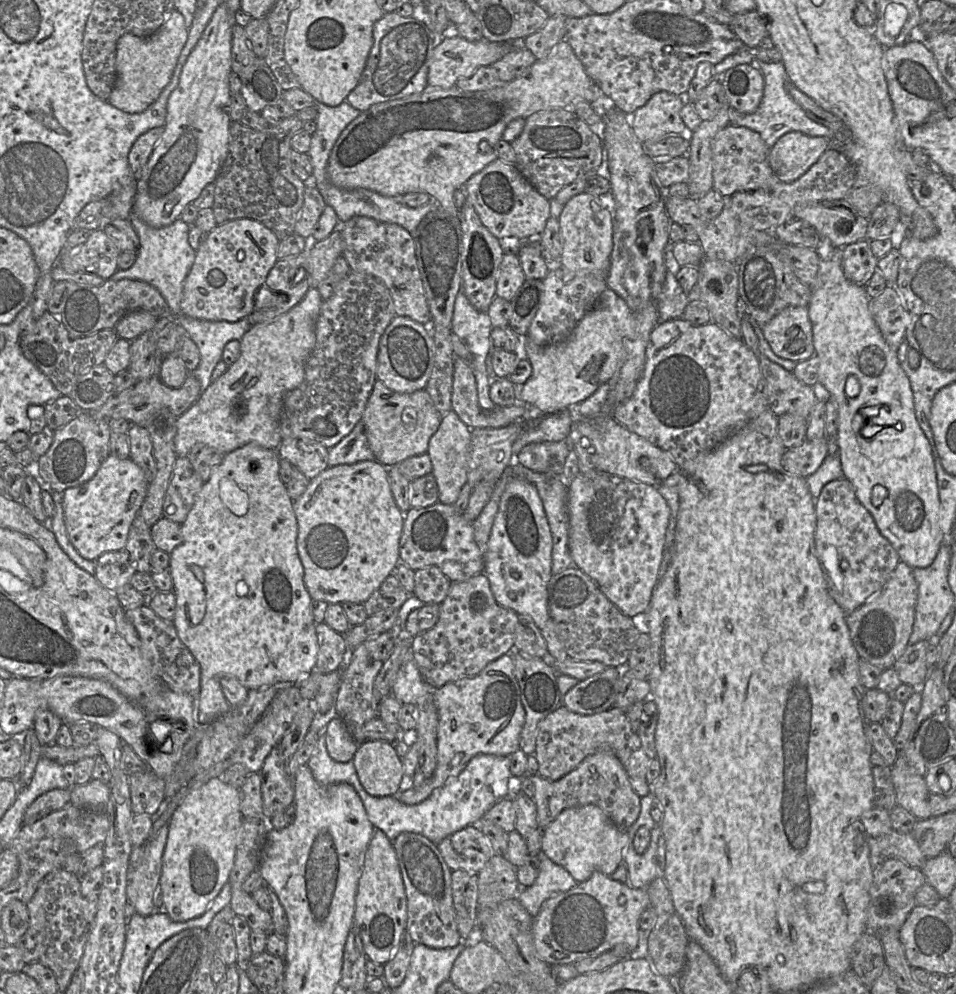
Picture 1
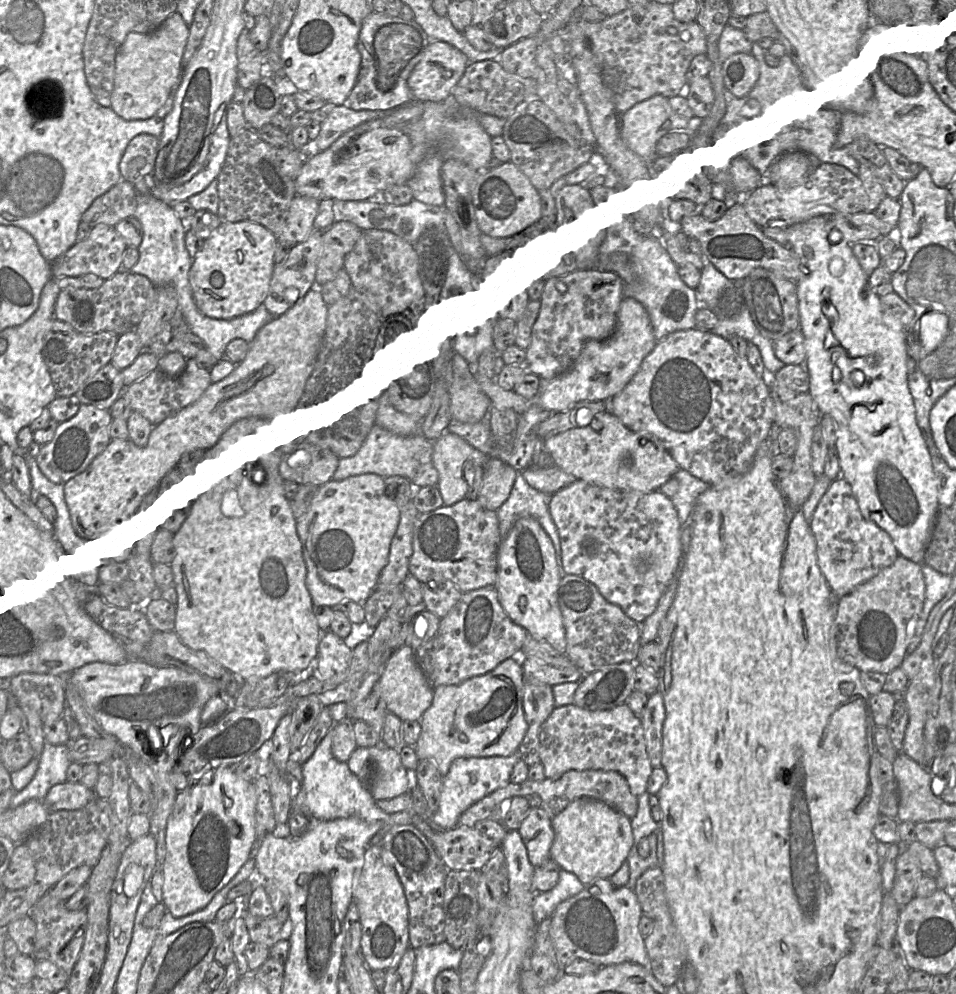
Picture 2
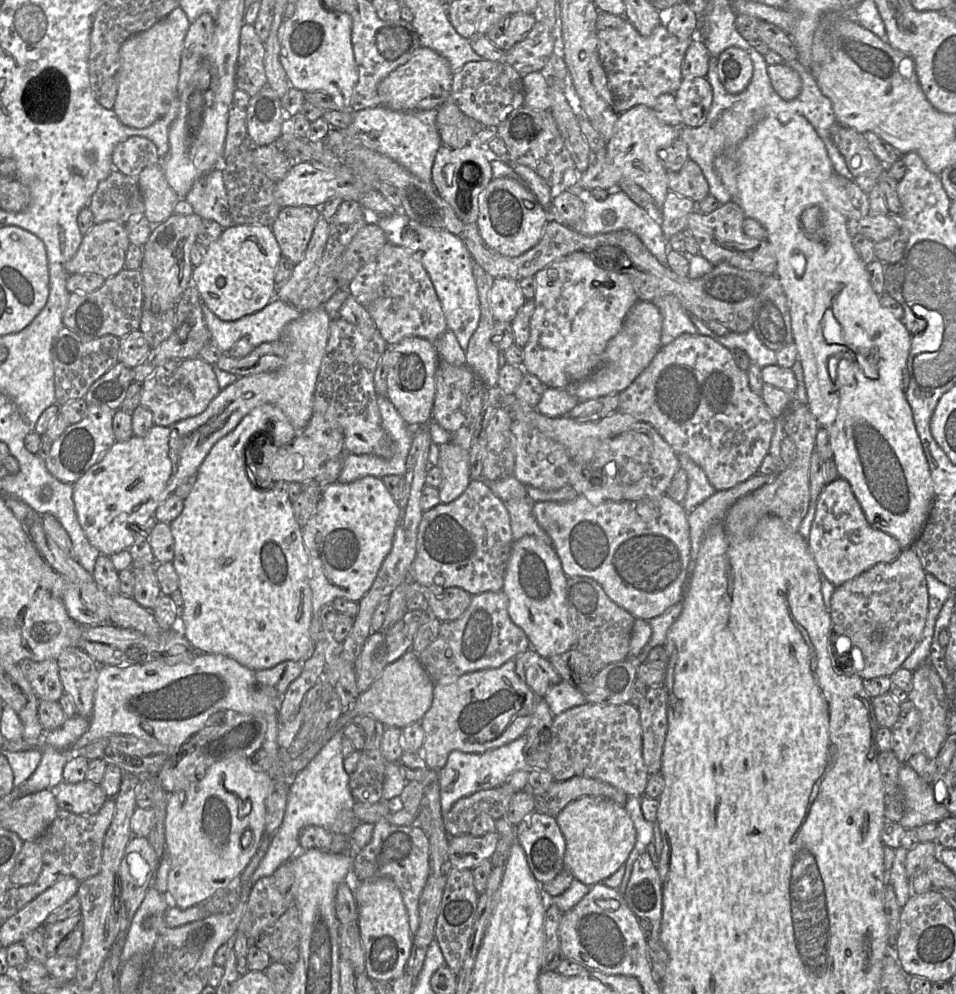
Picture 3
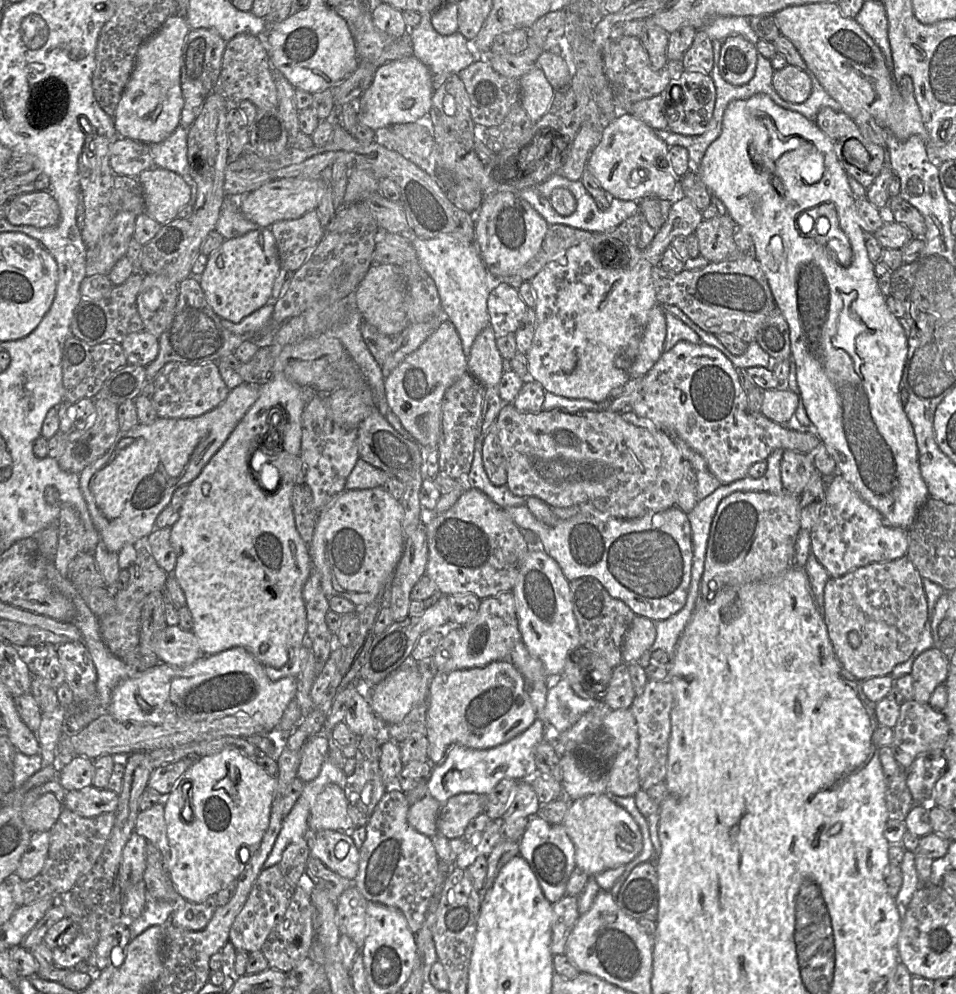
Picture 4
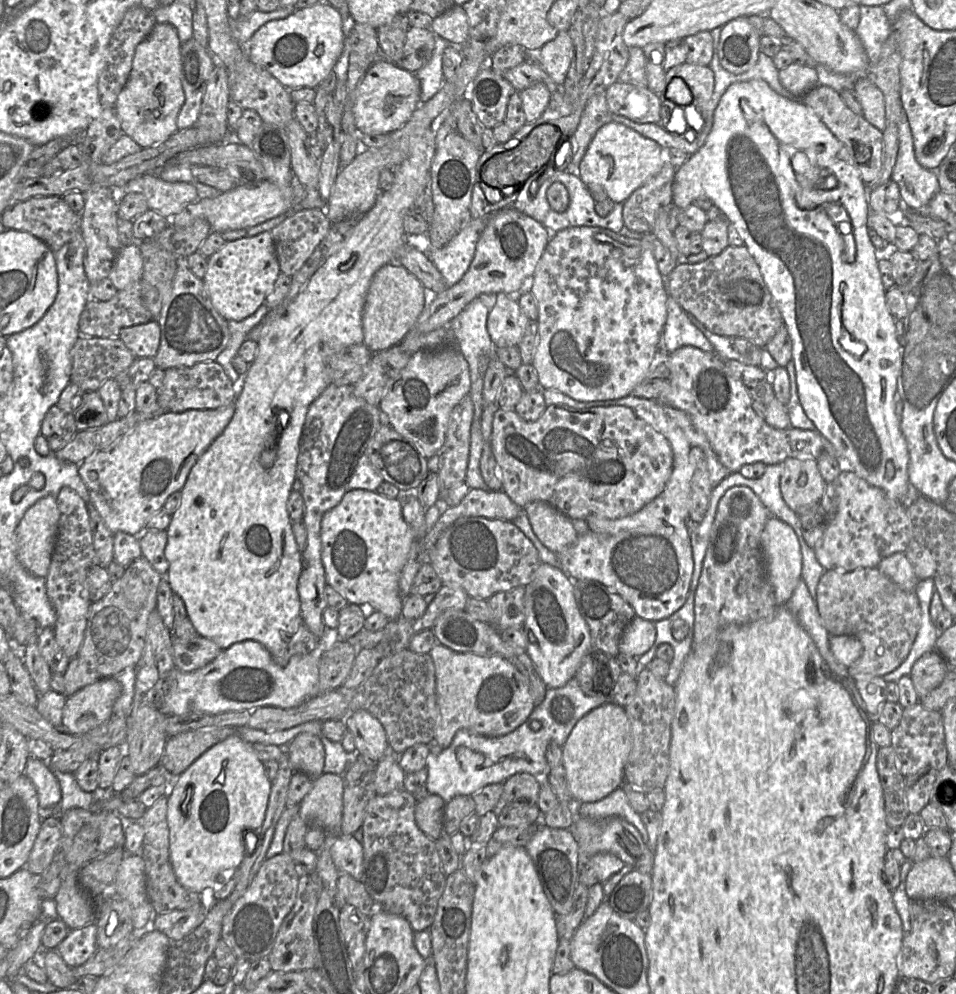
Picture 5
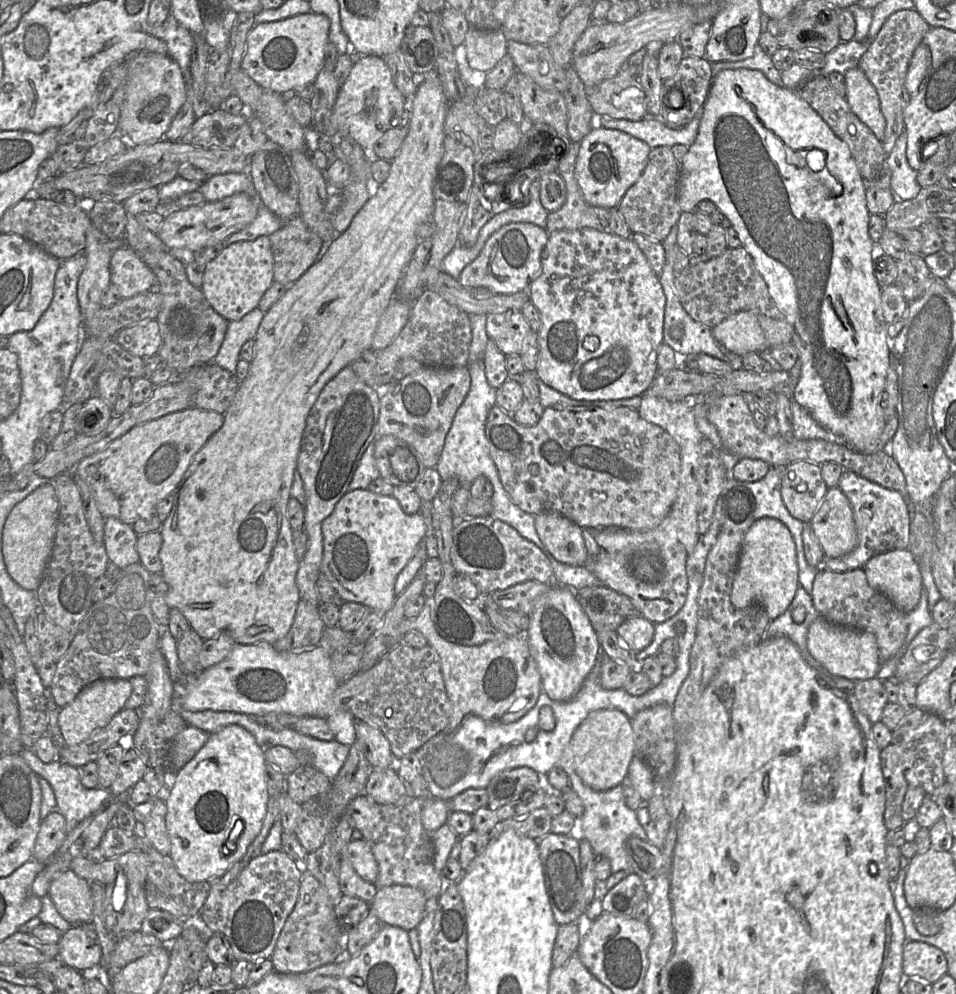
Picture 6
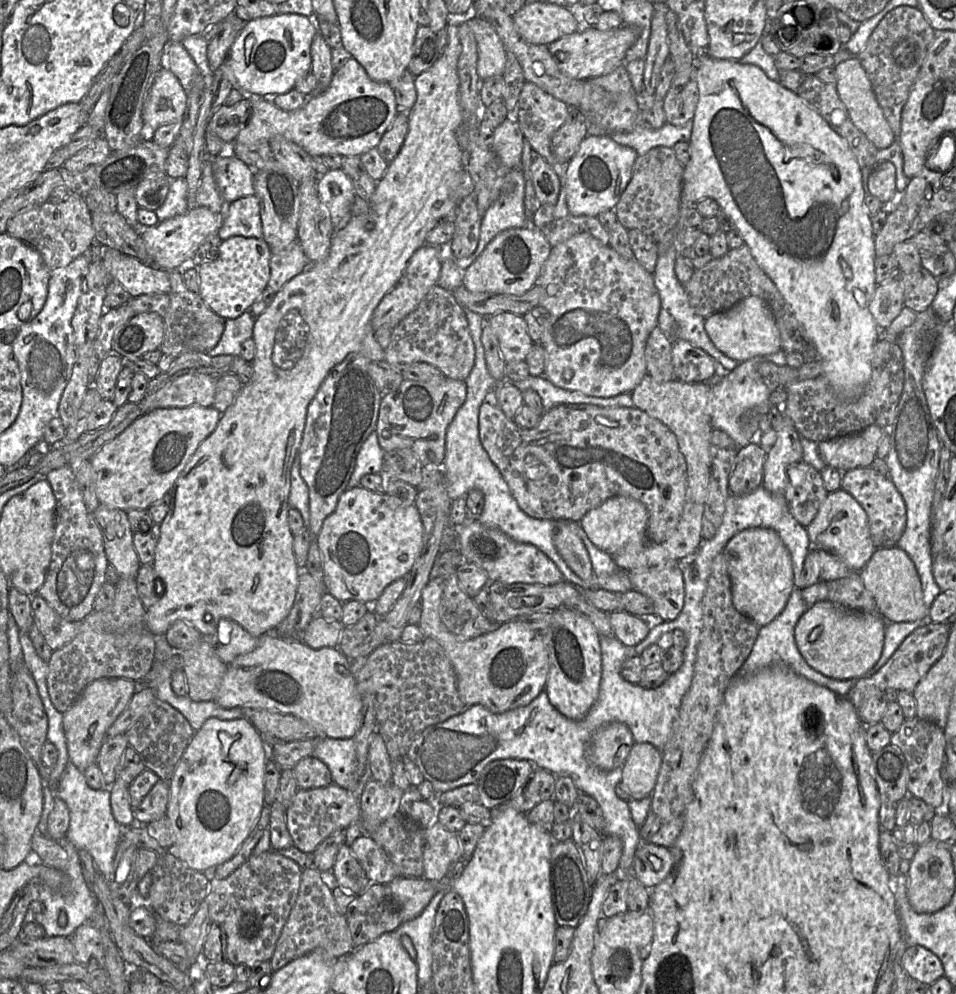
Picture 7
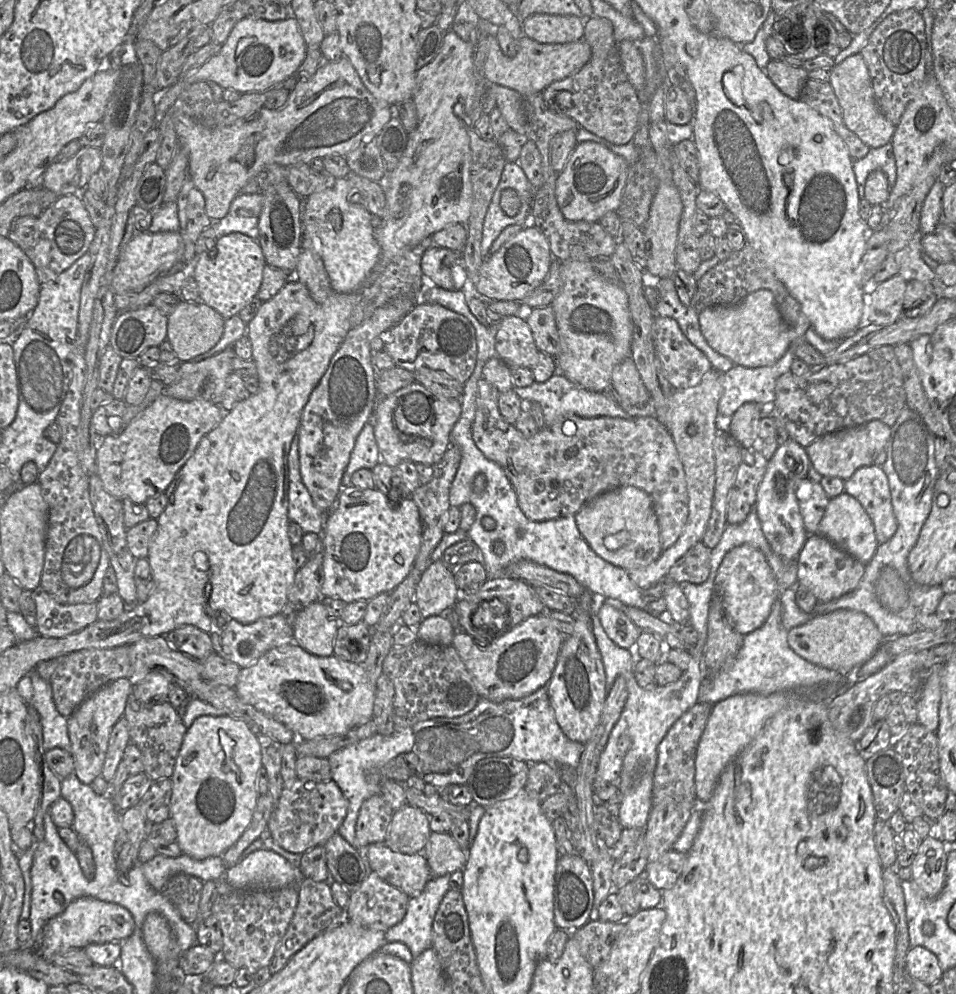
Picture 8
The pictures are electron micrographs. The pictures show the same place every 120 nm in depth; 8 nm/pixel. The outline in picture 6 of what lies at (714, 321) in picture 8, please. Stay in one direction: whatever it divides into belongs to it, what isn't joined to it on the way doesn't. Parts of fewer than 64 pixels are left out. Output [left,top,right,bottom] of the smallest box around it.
[711,311,770,357]

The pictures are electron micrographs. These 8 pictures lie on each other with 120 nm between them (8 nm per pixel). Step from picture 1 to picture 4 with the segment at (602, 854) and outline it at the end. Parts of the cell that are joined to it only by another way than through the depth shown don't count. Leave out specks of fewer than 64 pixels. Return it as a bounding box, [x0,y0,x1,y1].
[562,793,642,876]

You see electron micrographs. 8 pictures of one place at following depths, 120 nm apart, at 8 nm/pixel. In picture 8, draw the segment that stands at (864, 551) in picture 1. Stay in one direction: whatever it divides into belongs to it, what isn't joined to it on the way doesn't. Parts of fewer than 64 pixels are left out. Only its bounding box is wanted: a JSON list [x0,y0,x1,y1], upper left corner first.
[844,463,897,544]

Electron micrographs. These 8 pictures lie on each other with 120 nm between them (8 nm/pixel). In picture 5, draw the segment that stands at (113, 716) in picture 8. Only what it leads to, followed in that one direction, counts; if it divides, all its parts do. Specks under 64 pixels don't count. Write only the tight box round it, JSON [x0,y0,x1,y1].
[61,678,121,734]

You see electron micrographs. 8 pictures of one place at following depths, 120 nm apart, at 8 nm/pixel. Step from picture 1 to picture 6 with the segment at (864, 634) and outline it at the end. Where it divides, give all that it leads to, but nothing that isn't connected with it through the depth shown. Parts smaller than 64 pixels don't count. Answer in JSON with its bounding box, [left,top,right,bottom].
[812,568,908,664]

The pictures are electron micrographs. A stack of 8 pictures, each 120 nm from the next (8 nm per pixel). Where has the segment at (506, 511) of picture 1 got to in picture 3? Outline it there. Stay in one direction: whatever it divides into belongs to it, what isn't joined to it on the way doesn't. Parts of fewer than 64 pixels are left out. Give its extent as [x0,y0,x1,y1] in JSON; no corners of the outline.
[502,536,575,659]

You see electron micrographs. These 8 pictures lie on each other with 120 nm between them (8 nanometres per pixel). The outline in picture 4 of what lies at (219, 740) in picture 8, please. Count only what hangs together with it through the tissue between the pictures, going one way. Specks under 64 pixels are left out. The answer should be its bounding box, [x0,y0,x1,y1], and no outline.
[162,748,276,903]

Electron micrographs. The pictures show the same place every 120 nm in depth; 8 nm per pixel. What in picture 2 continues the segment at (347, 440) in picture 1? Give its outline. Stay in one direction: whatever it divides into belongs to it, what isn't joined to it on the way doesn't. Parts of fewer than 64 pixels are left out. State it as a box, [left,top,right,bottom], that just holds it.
[332,420,434,481]

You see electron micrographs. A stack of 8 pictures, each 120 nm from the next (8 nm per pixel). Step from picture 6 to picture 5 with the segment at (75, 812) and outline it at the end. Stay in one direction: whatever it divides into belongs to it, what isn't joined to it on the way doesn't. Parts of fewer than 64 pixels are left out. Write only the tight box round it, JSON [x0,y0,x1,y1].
[53,771,98,812]

